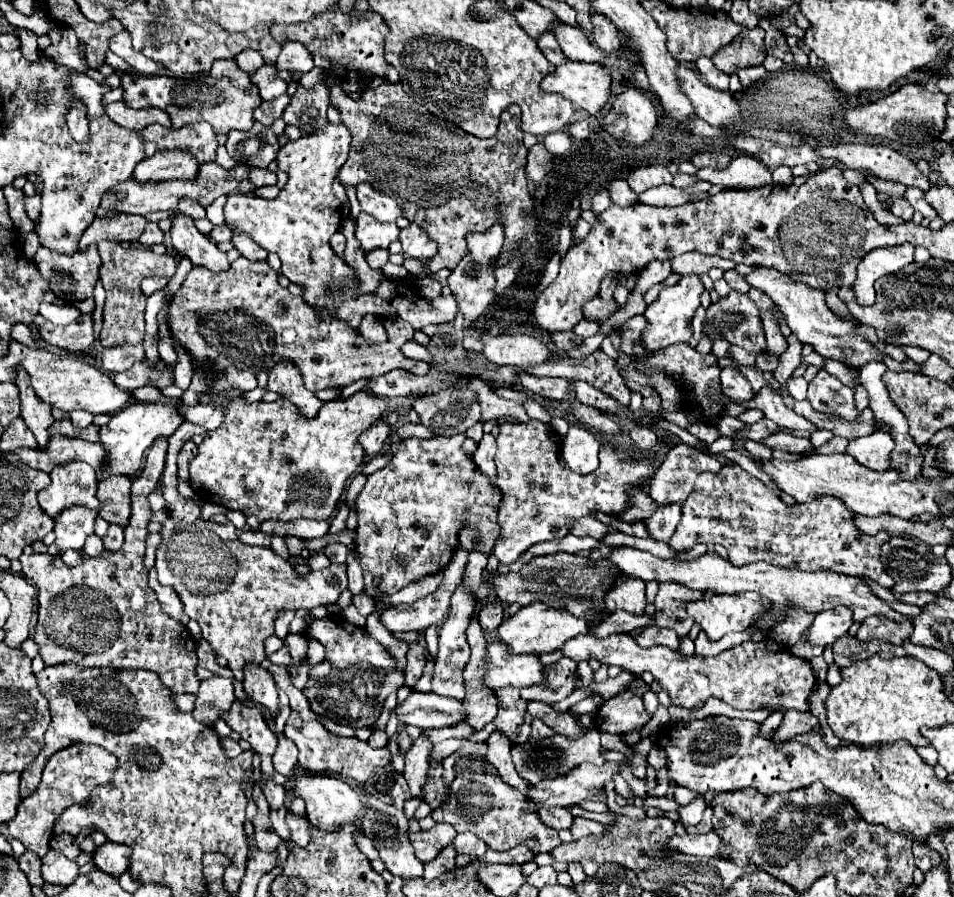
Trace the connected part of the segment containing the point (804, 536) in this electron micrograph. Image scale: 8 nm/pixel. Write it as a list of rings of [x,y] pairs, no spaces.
[[[726,465],[720,473],[700,473],[694,491],[684,501],[682,521],[668,545],[672,551],[682,553],[698,543],[720,543],[736,567],[768,561],[788,569],[864,575],[890,589],[894,581],[880,565],[880,547],[890,535],[886,531],[878,531],[876,535],[860,533],[852,515],[836,497],[816,497],[808,503],[788,505],[738,465]]]

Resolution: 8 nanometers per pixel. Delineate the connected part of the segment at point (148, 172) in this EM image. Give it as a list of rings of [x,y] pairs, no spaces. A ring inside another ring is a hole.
[[[156,151],[152,157],[142,159],[132,179],[140,181],[168,181],[168,179],[194,179],[198,173],[196,159],[186,151]]]

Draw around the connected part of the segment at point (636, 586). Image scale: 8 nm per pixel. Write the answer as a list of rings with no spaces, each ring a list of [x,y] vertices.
[[[628,577],[616,583],[616,587],[604,597],[606,609],[610,613],[614,611],[626,611],[632,615],[644,615],[646,607],[646,595],[644,595],[644,581],[636,581],[636,577]]]

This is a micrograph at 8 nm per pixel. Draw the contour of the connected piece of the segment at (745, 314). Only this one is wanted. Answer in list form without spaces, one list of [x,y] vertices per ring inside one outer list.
[[[730,291],[726,299],[712,303],[706,311],[704,331],[708,337],[724,337],[748,353],[766,353],[766,337],[760,311],[748,295]]]

